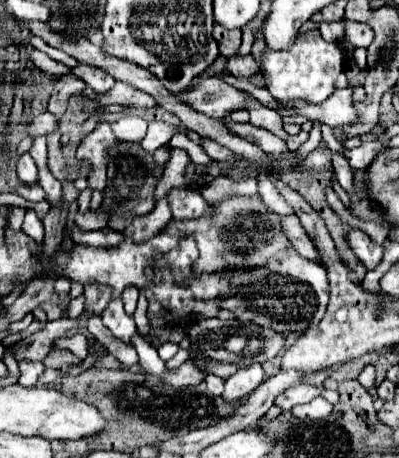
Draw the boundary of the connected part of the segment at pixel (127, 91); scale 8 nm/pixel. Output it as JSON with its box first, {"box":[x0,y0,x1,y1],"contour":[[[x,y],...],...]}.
{"box":[82,82,156,106],"contour":[[[116,82],[114,88],[108,90],[106,94],[98,94],[98,92],[94,92],[90,86],[86,86],[86,90],[84,90],[82,94],[84,94],[84,96],[90,96],[90,98],[94,98],[94,100],[98,100],[98,102],[102,102],[104,106],[108,106],[108,104],[154,106],[154,104],[156,104],[156,100],[154,100],[150,94],[146,94],[146,92],[138,90],[138,88],[132,88],[132,86],[124,84],[124,82]]]}

